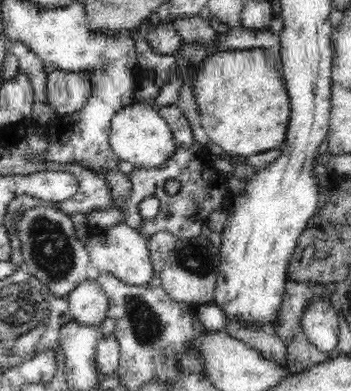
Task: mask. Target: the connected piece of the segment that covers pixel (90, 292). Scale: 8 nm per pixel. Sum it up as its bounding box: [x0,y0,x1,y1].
[68,279,109,326]

